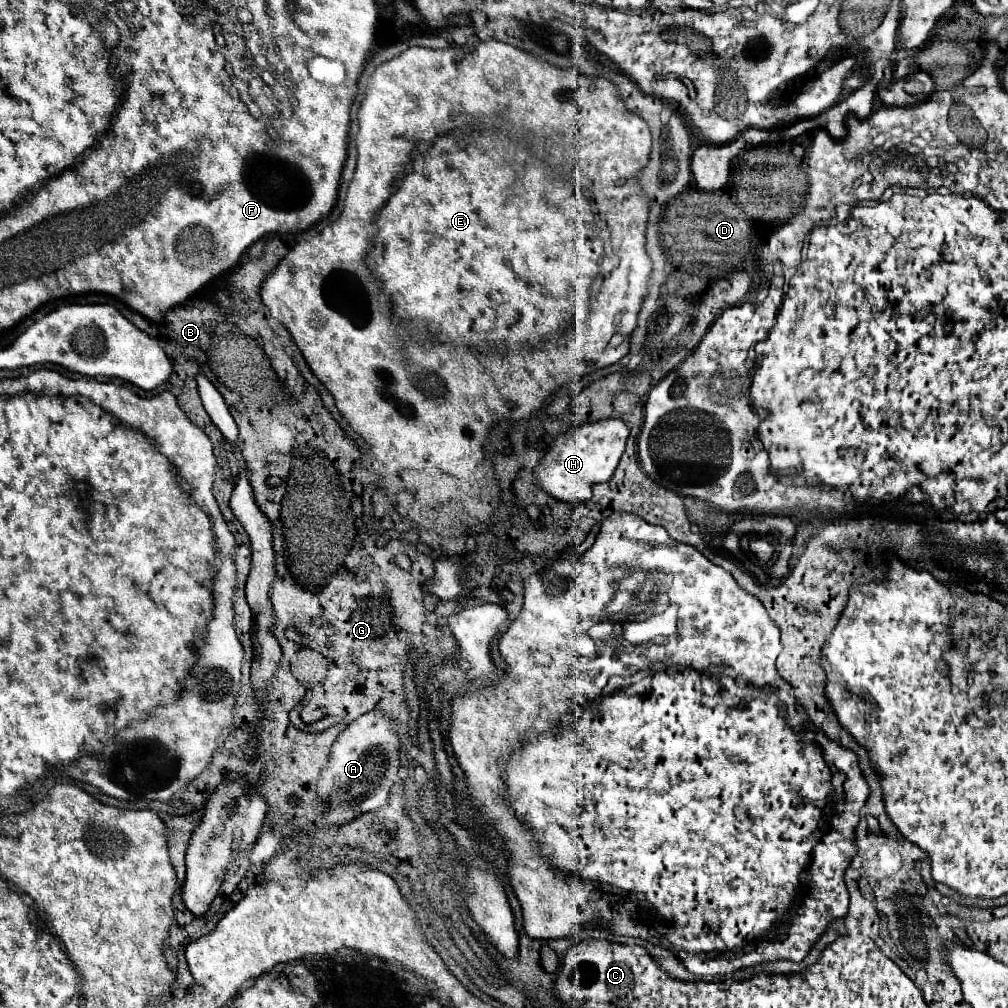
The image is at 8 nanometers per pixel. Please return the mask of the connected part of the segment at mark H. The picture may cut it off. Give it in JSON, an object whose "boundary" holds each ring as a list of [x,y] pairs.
{"boundary":[[[617,418],[583,424],[559,436],[549,454],[543,458],[543,464],[535,470],[537,486],[563,502],[587,502],[591,498],[591,486],[597,482],[607,482],[613,476],[625,452],[627,438],[629,428],[623,420]]]}

